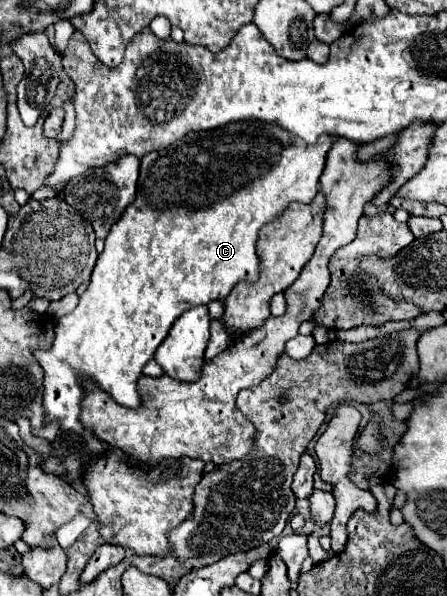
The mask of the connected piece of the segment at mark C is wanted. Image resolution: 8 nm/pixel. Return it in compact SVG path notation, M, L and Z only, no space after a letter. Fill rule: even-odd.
M251 119L241 121L241 123L227 123L223 127L211 129L211 131L191 131L187 133L183 139L175 141L171 147L161 149L161 151L151 151L147 157L141 159L141 177L139 177L139 187L137 187L137 199L125 209L125 213L121 215L121 219L111 227L109 235L105 237L105 251L99 255L97 265L93 269L91 275L91 283L87 287L87 291L79 297L77 307L59 319L57 327L55 327L55 341L53 347L49 351L35 351L35 359L39 361L39 365L45 371L45 397L43 397L43 405L47 411L47 419L59 419L63 423L61 433L57 435L57 439L53 441L53 457L43 459L43 469L47 473L55 473L59 477L63 477L63 473L71 475L71 479L75 481L75 485L81 483L81 473L85 467L85 461L91 457L101 457L107 451L107 443L99 441L95 435L91 435L89 429L85 429L79 423L79 413L81 413L81 399L83 399L83 391L77 385L79 375L89 375L91 379L95 379L95 383L99 383L99 387L113 395L113 399L119 405L127 405L127 407L139 407L141 405L141 397L137 393L137 379L141 377L141 371L145 367L145 363L153 357L153 353L157 351L157 347L161 345L161 341L167 337L171 325L175 323L175 319L179 319L185 311L189 311L195 305L207 305L211 301L223 301L231 289L235 287L235 283L239 281L247 281L253 283L259 277L259 258L256 253L257 237L259 237L259 229L267 223L273 221L283 209L287 209L287 205L291 201L299 201L299 203L311 203L311 191L319 189L319 177L321 171L325 167L325 157L331 149L331 135L325 135L323 139L319 139L317 143L309 145L303 143L301 139L291 139L291 135L287 135L287 131L283 131L281 127L275 127L275 123L251 123Z

